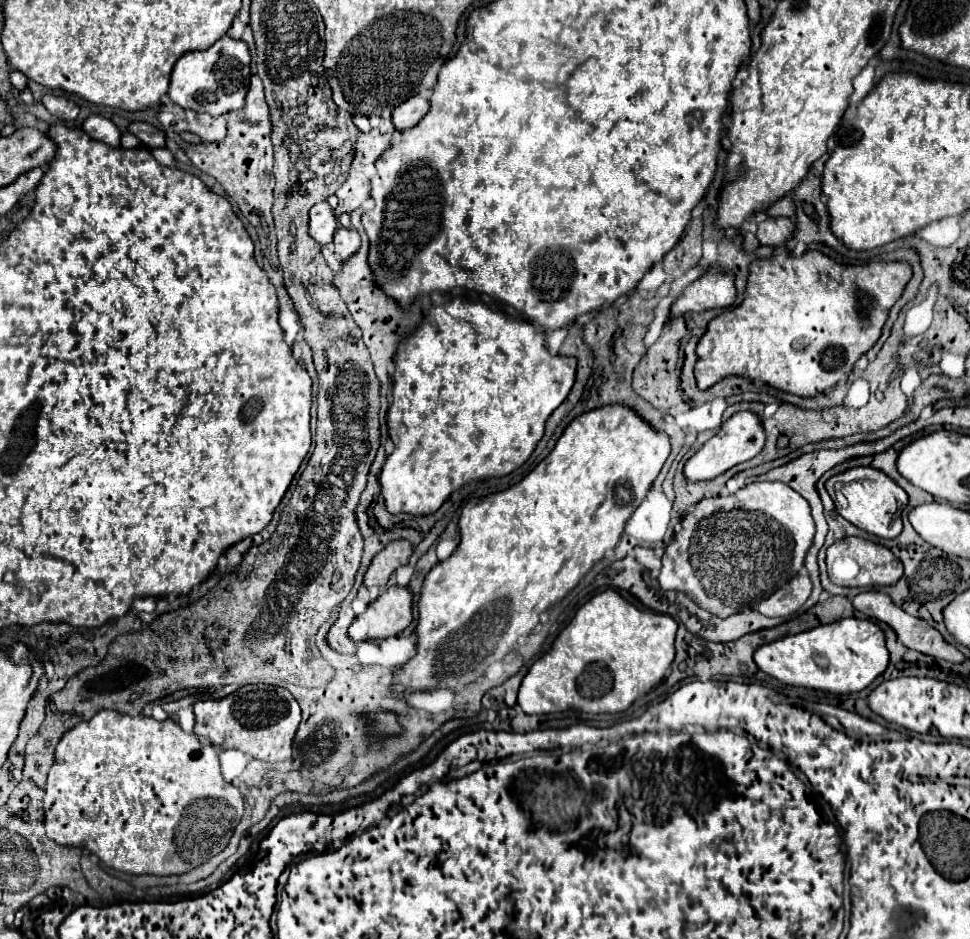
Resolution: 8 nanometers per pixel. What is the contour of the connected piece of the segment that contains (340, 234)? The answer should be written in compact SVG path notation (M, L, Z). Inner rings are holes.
M338 226L336 236L334 236L334 248L336 248L336 254L342 260L346 260L348 256L352 256L360 248L360 234L354 228Z

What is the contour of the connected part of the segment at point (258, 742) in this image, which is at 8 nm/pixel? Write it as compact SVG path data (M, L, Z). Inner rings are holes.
M270 684L242 686L222 700L196 702L194 714L194 734L208 738L220 750L236 748L262 762L278 762L292 756L292 742L300 724L300 706L286 688Z

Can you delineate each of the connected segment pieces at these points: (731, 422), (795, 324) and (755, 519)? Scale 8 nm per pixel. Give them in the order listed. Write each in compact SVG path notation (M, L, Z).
M736 412L720 426L716 436L712 436L696 454L690 456L690 460L684 466L684 476L692 482L714 480L732 466L754 458L762 450L762 446L764 446L764 428L760 424L760 418L752 412Z
M782 246L776 248L772 258L756 260L750 266L744 302L738 308L718 314L708 324L706 334L700 338L696 350L698 362L694 368L698 388L708 390L728 376L746 376L802 398L818 396L848 376L854 368L854 362L876 344L888 310L900 298L910 276L912 268L906 262L842 266L816 250L794 256Z
M752 482L748 486L744 486L742 490L738 490L736 494L732 496L716 496L716 498L704 498L700 500L696 506L692 506L692 510L684 516L682 520L682 530L674 536L672 544L666 548L664 552L664 558L662 558L662 570L660 570L660 576L658 576L658 582L664 590L676 590L676 592L684 592L686 596L690 596L700 608L716 614L718 618L726 618L726 616L732 616L736 612L740 612L744 606L752 604L752 602L762 602L766 600L768 596L772 596L772 592L776 592L778 588L782 588L788 580L792 580L798 572L802 572L804 568L804 558L806 558L806 552L808 548L812 546L812 540L814 540L814 534L816 534L816 524L812 520L812 514L810 514L810 504L798 494L794 492L790 486L782 484L782 482Z

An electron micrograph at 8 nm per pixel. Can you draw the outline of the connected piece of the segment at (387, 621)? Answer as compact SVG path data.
M392 586L368 604L366 612L356 616L348 628L354 642L382 640L396 636L412 622L412 594L408 588Z

